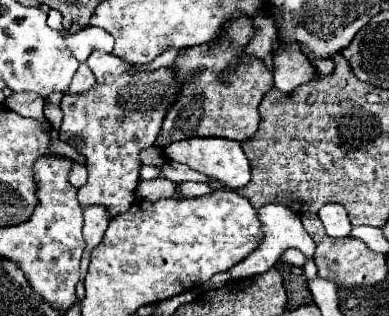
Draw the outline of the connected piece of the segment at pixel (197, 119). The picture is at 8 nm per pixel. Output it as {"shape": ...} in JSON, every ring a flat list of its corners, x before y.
{"shape":[[239,18,225,28,226,36,220,39,220,43,188,47,184,49,184,53,176,57,174,73,180,81,180,93,166,111,160,135,156,139,156,147,164,147,188,137,226,137,234,141,244,141,258,129,258,105,264,93,274,87,274,81,272,81,272,71,264,65,262,59,252,57,250,61,240,61,245,47,252,39,253,31,252,19]]}

